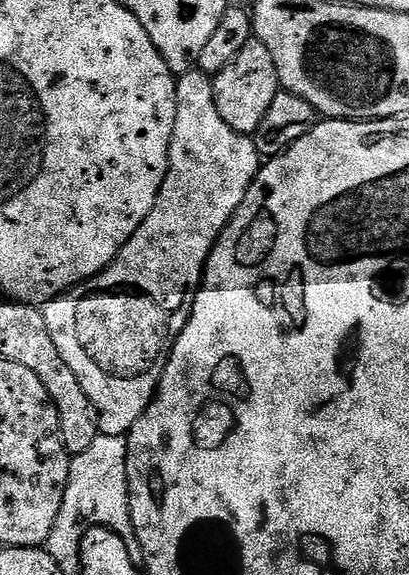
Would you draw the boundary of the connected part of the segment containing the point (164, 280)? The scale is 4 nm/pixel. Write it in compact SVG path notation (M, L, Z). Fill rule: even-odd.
M195 69L177 76L177 80L176 129L172 129L168 169L152 213L144 217L140 229L132 233L118 256L99 275L71 287L65 295L50 300L44 307L48 333L52 333L64 365L76 373L80 389L96 405L98 430L104 435L129 435L154 399L170 350L192 313L208 257L222 230L232 221L236 209L240 209L240 201L244 201L260 166L253 138L236 133L220 117L214 100L213 78Z

